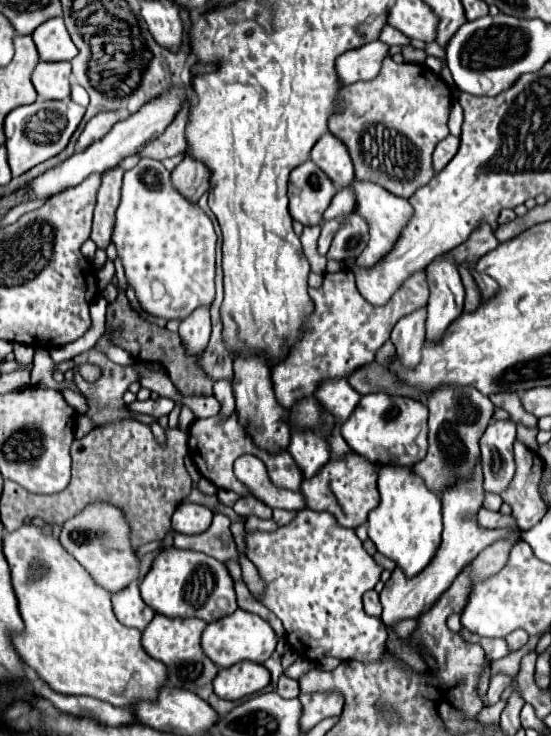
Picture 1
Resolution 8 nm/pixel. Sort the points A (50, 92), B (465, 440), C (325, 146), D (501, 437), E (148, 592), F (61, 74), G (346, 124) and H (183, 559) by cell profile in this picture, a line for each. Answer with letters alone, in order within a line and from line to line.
A F
B
C
D
E H
G

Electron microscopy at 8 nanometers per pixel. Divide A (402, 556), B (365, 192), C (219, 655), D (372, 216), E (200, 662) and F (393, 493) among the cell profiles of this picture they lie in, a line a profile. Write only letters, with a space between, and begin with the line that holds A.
A F
B D
C
E

